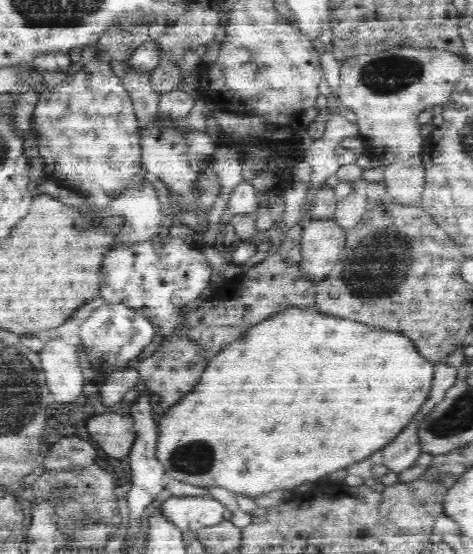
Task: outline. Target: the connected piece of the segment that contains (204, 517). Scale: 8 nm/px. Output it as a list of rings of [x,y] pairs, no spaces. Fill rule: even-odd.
[[[173,496],[163,502],[163,511],[182,531],[216,524],[228,510],[220,500],[205,496]]]

